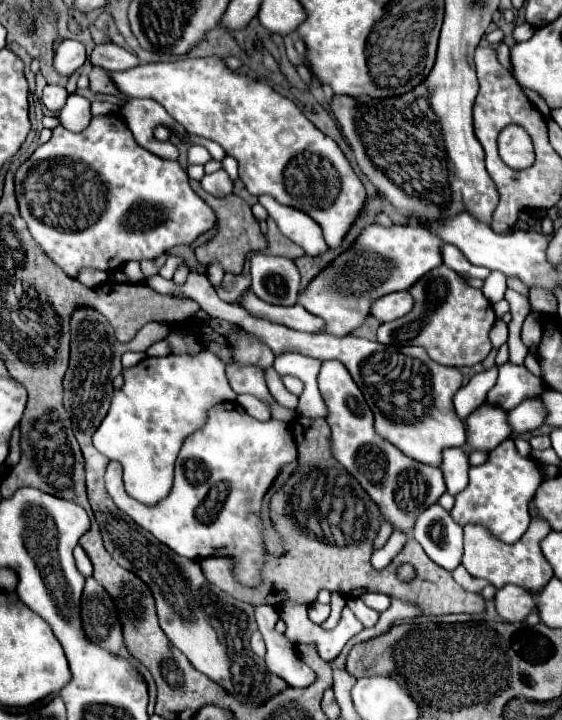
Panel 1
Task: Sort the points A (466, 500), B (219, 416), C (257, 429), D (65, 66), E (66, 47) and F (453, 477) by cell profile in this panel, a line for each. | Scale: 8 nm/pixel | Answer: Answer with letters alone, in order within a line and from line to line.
A
B C
D E
F

